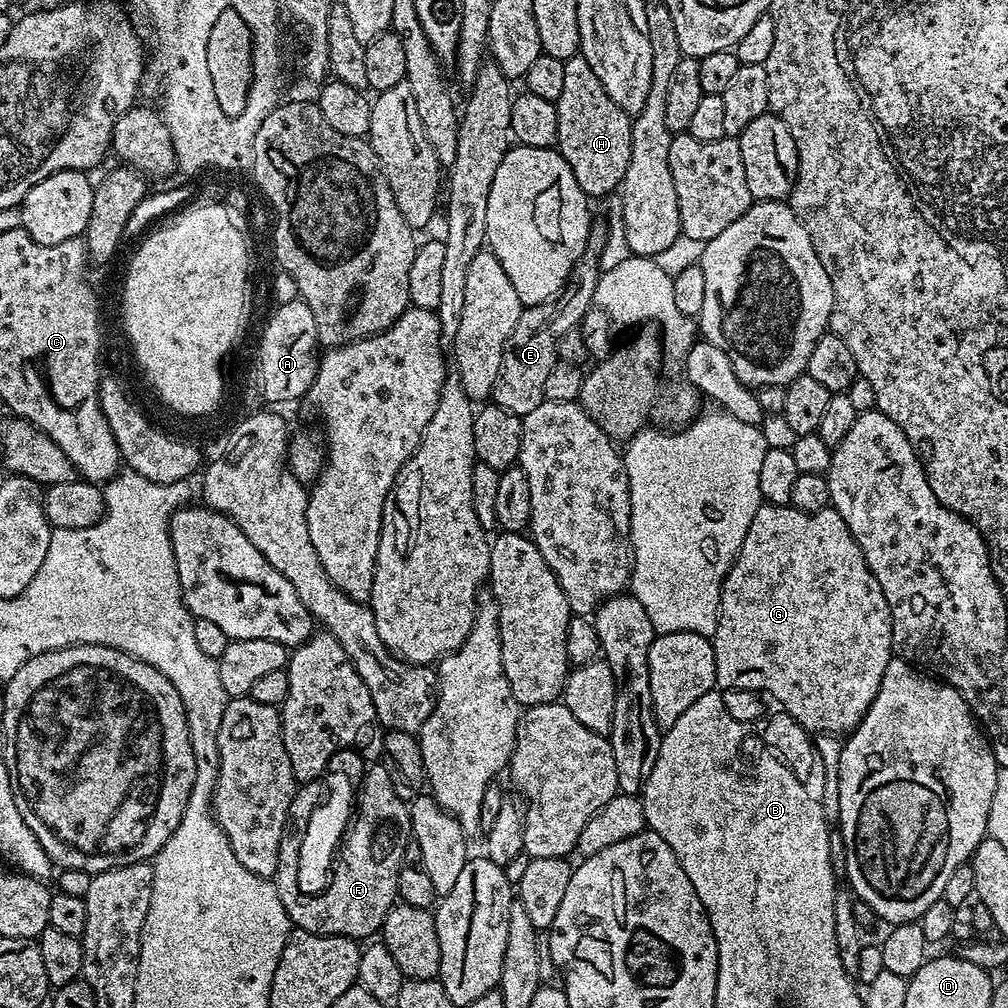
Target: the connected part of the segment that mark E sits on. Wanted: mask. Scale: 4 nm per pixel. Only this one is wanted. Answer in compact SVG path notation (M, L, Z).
M600 222L593 223L591 232L586 236L584 253L577 256L574 270L569 272L568 279L563 281L560 293L547 300L545 304L530 304L522 310L510 338L504 343L502 370L498 374L498 382L494 382L491 403L523 418L530 414L530 410L534 410L534 406L543 402L546 378L556 365L556 351L562 334L566 330L579 328L582 318L594 306L594 290L598 286L598 278L602 271L600 251L607 240L607 230Z

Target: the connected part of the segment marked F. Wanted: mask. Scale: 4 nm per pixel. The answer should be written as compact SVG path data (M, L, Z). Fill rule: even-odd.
M372 762L365 767L354 815L336 850L327 886L317 896L310 896L308 904L299 898L284 904L299 931L315 936L348 936L360 942L383 929L386 914L398 900L398 874L405 867L404 855L408 848L410 852L412 840L412 813L403 799L383 763Z

